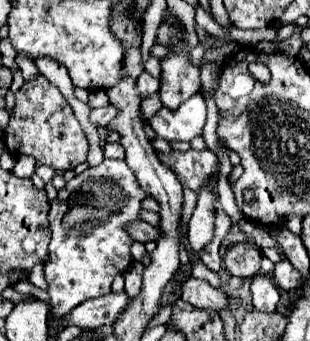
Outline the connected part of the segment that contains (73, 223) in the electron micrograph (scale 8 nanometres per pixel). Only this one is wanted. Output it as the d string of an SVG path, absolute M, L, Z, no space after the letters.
M103 160L99 166L89 168L83 174L77 174L71 182L67 182L63 190L59 190L57 198L51 200L49 208L51 242L47 250L49 258L43 266L43 272L53 316L65 316L81 302L105 296L107 292L111 292L113 278L131 266L133 258L129 248L133 244L133 238L125 232L125 224L139 220L143 198L147 198L147 194L139 188L139 184L135 184L135 174L127 168L125 160Z

